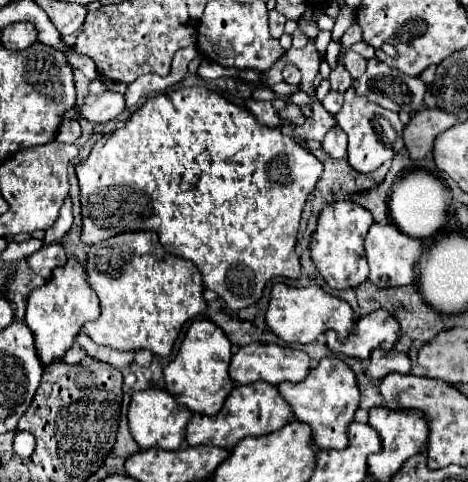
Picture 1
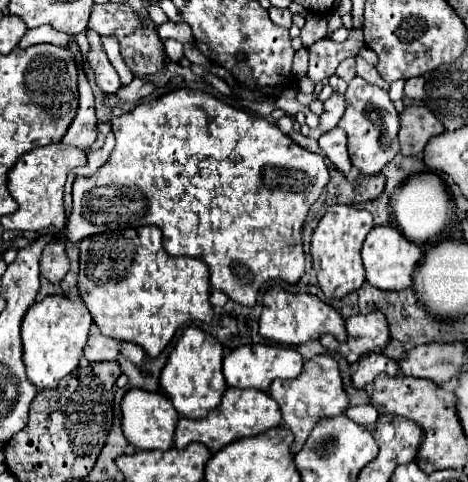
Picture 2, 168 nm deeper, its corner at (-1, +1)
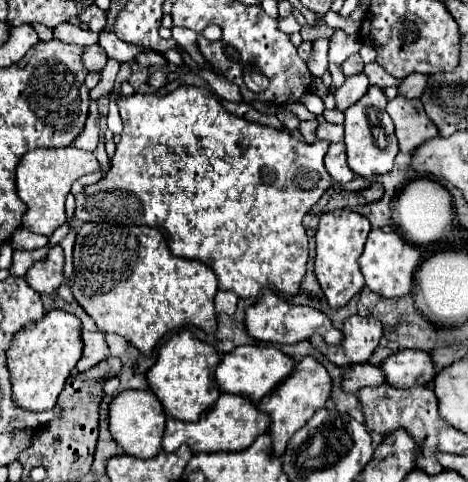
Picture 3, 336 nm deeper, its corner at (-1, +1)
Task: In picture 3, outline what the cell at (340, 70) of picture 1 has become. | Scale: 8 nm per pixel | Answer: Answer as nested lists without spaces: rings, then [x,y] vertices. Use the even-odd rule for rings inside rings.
[[[355,53],[355,55],[351,55],[351,57],[347,57],[345,61],[343,61],[343,73],[345,73],[345,77],[351,77],[351,75],[357,75],[357,73],[361,73],[363,71],[363,61],[361,61],[361,57],[359,57],[359,53]]]

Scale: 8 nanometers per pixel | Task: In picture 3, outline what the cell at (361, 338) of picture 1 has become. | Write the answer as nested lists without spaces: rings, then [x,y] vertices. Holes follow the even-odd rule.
[[[351,315],[341,325],[341,333],[343,333],[341,347],[349,361],[367,363],[367,359],[373,355],[375,347],[383,337],[383,327],[381,321],[377,321],[375,317]]]

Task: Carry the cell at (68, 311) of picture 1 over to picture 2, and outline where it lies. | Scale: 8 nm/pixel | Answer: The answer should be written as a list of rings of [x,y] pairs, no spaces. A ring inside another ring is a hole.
[[[47,295],[45,299],[33,303],[23,317],[21,337],[23,337],[23,363],[27,367],[29,381],[39,389],[55,389],[57,383],[73,373],[83,355],[85,341],[89,337],[89,327],[93,317],[81,301],[81,295]]]

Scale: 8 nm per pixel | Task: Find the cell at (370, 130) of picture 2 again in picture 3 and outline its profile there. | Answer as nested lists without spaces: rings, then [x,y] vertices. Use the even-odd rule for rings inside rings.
[[[369,87],[369,91],[345,111],[345,145],[347,145],[347,163],[351,171],[359,177],[375,177],[389,173],[393,159],[399,153],[397,137],[393,131],[393,121],[385,111],[387,97],[379,87]]]

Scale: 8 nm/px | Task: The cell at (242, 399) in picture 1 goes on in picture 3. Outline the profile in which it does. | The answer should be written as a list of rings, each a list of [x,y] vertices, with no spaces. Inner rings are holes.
[[[223,393],[215,401],[213,409],[209,409],[197,423],[177,421],[169,417],[165,425],[165,433],[163,433],[163,449],[175,451],[179,449],[179,445],[187,443],[195,455],[217,453],[217,451],[241,451],[241,449],[247,449],[259,435],[267,433],[267,429],[269,429],[269,417],[265,417],[265,413],[259,413],[253,401]]]

